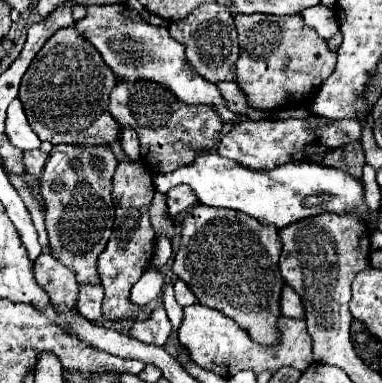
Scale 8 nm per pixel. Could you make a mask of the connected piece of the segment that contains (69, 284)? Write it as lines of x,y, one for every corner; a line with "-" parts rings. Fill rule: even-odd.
41,254
33,264
33,272
37,284
45,288
59,310
75,310
79,284
69,268
59,264
51,254

